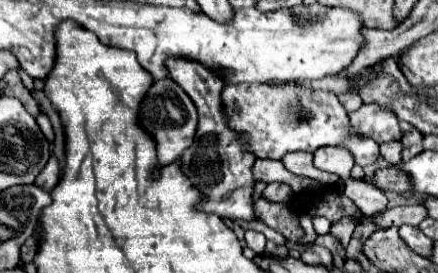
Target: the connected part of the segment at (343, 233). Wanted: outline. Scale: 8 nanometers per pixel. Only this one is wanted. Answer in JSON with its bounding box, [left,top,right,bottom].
[329,222,357,246]

